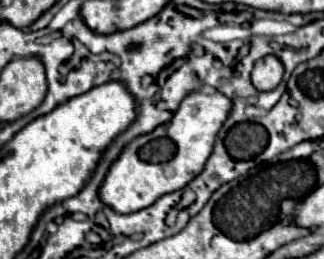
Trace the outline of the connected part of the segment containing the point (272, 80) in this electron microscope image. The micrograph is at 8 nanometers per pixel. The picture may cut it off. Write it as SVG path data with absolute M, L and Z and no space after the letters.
M267 55L259 59L251 71L251 83L257 91L273 91L283 77L283 65L277 57Z

